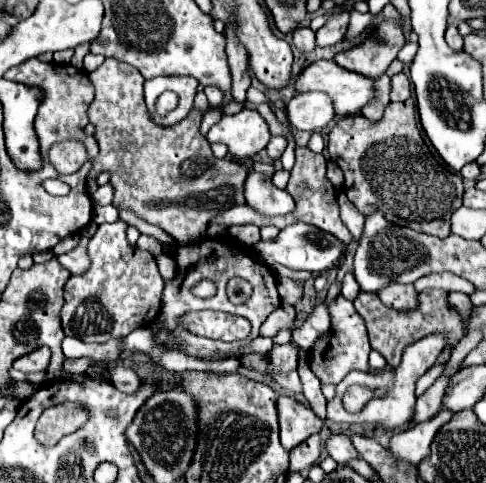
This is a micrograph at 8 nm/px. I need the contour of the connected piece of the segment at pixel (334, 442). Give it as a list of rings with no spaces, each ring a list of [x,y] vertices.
[[[334,434],[324,442],[324,450],[338,462],[338,464],[346,464],[350,458],[358,458],[356,448],[352,446],[350,438],[344,434]]]

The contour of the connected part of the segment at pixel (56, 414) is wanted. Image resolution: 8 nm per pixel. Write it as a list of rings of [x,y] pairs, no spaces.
[[[60,404],[48,408],[36,424],[36,440],[44,446],[56,444],[68,432],[74,432],[86,422],[88,414],[78,404]]]

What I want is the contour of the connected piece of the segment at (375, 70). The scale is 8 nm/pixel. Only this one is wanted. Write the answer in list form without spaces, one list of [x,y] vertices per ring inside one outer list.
[[[384,20],[370,36],[368,40],[352,48],[348,52],[336,54],[334,62],[350,72],[362,74],[366,78],[378,78],[386,72],[390,62],[396,58],[400,48],[404,46],[404,32],[398,22]]]

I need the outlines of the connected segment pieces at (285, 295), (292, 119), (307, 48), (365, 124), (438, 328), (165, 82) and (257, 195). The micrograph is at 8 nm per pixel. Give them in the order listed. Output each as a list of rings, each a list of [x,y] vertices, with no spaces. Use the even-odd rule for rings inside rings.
[[[280,278],[278,284],[278,294],[280,294],[280,300],[286,302],[286,304],[298,304],[302,300],[302,286],[298,286],[294,280],[290,278]]]
[[[306,92],[294,96],[286,108],[286,120],[296,130],[322,130],[334,118],[332,100],[324,92]]]
[[[298,26],[292,32],[292,40],[294,40],[294,46],[298,50],[302,50],[302,52],[312,52],[316,48],[316,44],[314,44],[314,32],[308,26]]]
[[[412,98],[404,102],[390,102],[378,122],[372,122],[362,114],[340,118],[328,136],[328,152],[330,160],[336,162],[344,172],[344,192],[348,200],[364,216],[378,210],[390,224],[408,226],[416,232],[432,234],[438,238],[446,238],[450,234],[450,216],[456,208],[462,206],[462,176],[450,172],[446,166],[440,170],[438,160],[430,154],[430,148],[422,140]]]
[[[424,290],[418,295],[418,308],[412,312],[402,312],[384,306],[380,298],[372,292],[360,292],[358,298],[354,300],[354,308],[366,322],[370,346],[386,358],[387,364],[396,368],[400,364],[404,348],[410,346],[412,340],[420,340],[426,334],[444,332],[448,336],[448,346],[454,346],[464,336],[460,314],[456,312],[456,308],[452,308],[452,304],[448,304],[447,297],[448,292],[443,290]]]
[[[178,76],[178,78],[152,78],[144,82],[144,98],[146,98],[146,106],[154,118],[156,124],[162,126],[172,126],[176,122],[180,122],[182,118],[186,118],[186,114],[190,112],[192,104],[194,104],[194,96],[196,96],[196,86],[198,82],[194,78],[188,76]],[[156,90],[174,90],[178,94],[178,106],[168,112],[166,116],[158,116],[154,110],[154,98],[156,98]]]
[[[250,172],[244,184],[246,202],[262,214],[288,214],[294,210],[294,200],[286,190],[272,184],[272,176]]]

